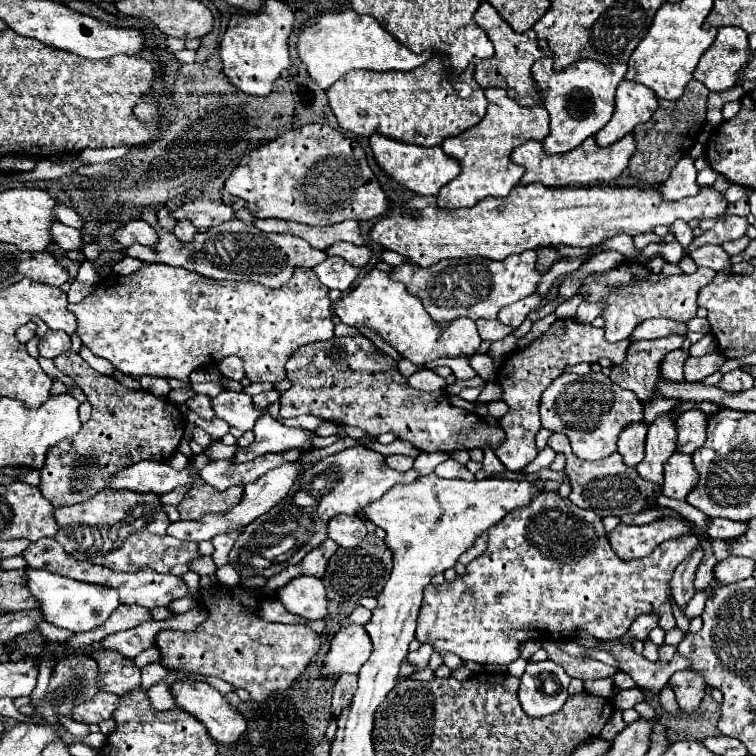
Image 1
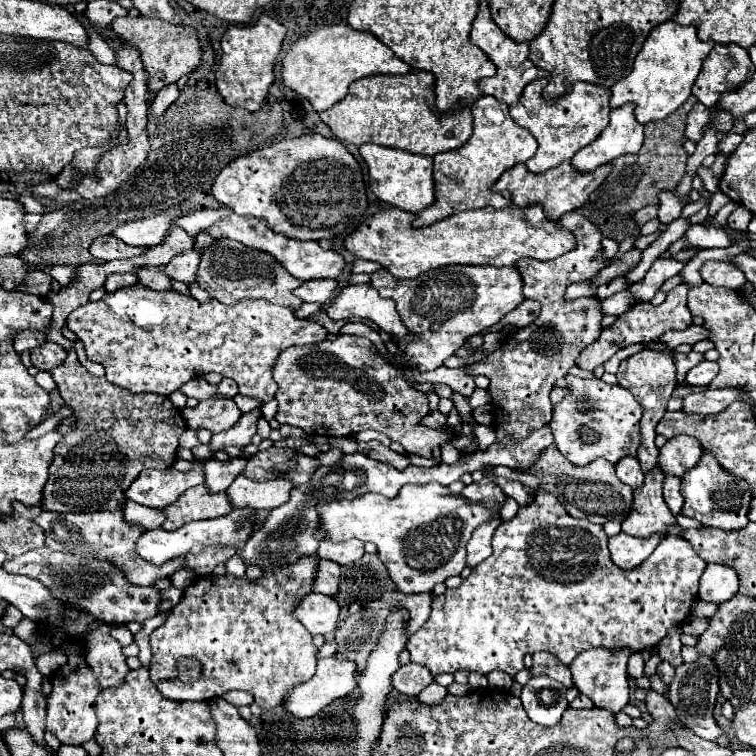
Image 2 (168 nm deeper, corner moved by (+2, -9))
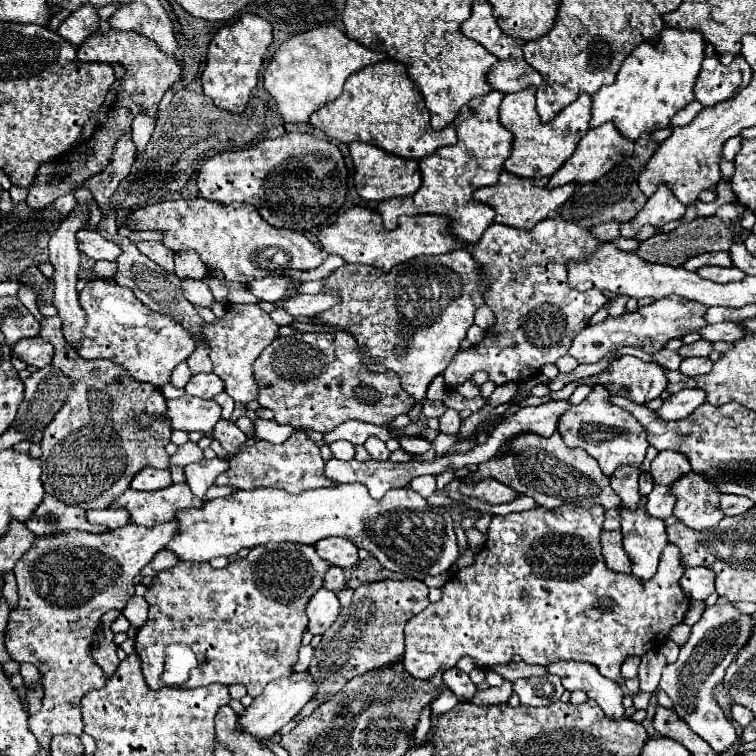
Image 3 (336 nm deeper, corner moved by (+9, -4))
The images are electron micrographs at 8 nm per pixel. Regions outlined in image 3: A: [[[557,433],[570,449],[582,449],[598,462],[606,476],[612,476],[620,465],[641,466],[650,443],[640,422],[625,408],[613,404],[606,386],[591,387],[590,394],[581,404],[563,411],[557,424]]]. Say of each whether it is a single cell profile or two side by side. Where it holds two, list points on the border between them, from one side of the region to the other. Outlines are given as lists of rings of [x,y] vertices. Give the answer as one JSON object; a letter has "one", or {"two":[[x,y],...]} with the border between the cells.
{"A":"one"}

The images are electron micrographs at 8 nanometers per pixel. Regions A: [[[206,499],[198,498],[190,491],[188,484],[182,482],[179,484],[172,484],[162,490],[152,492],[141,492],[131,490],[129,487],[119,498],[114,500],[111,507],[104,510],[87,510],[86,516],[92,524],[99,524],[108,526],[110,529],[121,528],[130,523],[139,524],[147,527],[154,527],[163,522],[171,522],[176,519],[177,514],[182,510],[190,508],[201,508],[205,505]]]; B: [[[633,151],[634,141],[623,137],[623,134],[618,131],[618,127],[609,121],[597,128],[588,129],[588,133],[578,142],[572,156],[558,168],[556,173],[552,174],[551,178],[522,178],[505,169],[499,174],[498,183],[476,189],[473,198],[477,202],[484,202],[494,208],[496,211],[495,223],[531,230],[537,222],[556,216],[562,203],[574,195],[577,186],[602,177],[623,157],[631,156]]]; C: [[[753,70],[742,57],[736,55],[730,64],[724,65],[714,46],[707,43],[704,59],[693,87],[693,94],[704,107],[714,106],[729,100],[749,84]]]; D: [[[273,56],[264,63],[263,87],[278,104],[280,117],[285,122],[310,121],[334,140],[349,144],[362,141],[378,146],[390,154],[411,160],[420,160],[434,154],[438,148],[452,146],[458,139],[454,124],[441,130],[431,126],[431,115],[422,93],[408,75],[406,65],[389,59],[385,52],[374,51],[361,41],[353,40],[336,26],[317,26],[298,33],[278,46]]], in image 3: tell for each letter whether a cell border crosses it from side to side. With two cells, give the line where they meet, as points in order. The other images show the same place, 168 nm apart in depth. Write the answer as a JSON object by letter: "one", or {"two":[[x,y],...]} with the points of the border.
{"A":{"two":[[110,507],[123,507],[129,513],[131,522]]},"B":{"two":[[550,178],[545,185],[549,188],[570,181],[574,181],[578,185]]},"C":"one","D":{"two":[[388,59],[354,71],[345,80],[339,94],[317,109],[309,120]]}}

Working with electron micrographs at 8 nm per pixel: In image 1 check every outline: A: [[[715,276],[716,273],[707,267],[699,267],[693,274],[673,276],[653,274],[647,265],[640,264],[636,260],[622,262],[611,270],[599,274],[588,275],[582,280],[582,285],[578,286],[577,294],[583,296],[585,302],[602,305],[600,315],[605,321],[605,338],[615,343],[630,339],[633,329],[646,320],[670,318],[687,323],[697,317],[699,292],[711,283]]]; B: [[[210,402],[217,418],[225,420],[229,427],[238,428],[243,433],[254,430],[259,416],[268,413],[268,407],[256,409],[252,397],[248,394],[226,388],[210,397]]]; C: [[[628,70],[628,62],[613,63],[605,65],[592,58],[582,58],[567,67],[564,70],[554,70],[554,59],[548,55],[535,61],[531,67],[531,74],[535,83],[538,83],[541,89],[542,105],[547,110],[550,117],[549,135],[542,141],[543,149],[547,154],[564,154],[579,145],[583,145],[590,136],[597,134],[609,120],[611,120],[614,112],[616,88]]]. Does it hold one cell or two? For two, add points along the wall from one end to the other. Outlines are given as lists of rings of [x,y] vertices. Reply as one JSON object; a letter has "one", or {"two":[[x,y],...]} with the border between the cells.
{"A":"one","B":"one","C":"one"}

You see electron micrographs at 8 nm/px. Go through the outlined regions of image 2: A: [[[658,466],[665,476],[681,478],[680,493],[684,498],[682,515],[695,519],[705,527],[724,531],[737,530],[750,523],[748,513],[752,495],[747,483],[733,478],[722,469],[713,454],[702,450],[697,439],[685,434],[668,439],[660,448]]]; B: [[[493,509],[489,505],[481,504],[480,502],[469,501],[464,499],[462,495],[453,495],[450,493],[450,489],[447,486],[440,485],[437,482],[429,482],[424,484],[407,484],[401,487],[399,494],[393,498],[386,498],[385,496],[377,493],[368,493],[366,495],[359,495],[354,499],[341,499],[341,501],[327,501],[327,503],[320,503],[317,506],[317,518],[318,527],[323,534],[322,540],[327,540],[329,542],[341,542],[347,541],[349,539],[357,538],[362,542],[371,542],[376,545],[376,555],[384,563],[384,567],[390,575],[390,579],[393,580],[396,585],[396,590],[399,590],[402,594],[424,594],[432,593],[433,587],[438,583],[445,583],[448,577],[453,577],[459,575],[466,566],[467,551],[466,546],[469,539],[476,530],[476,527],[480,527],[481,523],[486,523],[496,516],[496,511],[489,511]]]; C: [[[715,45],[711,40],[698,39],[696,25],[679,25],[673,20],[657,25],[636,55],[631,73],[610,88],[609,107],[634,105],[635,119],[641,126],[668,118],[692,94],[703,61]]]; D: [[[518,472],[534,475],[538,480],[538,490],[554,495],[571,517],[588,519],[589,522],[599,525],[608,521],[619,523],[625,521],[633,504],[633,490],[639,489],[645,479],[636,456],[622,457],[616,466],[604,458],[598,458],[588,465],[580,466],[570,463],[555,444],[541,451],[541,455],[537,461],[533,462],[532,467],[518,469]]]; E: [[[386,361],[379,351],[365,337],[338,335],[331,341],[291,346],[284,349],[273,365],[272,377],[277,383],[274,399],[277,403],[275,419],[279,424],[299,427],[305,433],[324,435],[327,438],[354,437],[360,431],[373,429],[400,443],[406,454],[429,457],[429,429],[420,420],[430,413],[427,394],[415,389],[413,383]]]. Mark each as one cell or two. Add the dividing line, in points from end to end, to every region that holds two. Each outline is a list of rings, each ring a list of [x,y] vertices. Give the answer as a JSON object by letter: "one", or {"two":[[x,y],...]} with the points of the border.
{"A":{"two":[[704,450],[699,461],[679,477]]},"B":"one","C":"one","D":{"two":[[616,466],[616,476],[633,489]]},"E":"one"}

